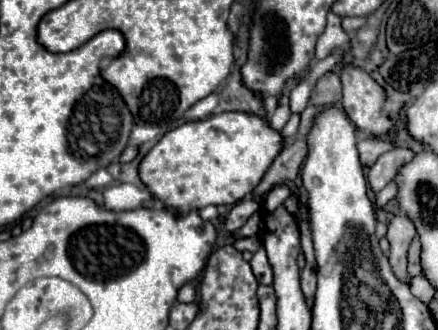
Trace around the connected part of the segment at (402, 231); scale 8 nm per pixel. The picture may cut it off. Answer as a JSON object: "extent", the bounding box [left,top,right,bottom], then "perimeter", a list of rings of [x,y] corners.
{"extent":[388,214,416,282],"perimeter":[[[398,214],[388,224],[388,240],[390,240],[390,266],[398,280],[410,282],[408,276],[408,246],[412,238],[416,236],[416,226],[412,226],[412,220],[406,214]]]}

